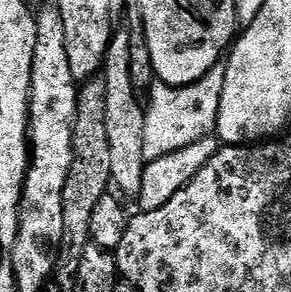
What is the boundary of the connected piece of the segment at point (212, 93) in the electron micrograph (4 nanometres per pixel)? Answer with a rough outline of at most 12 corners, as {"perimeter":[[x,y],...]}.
{"perimeter":[[224,72],[154,84],[143,109],[146,162],[216,130]]}

